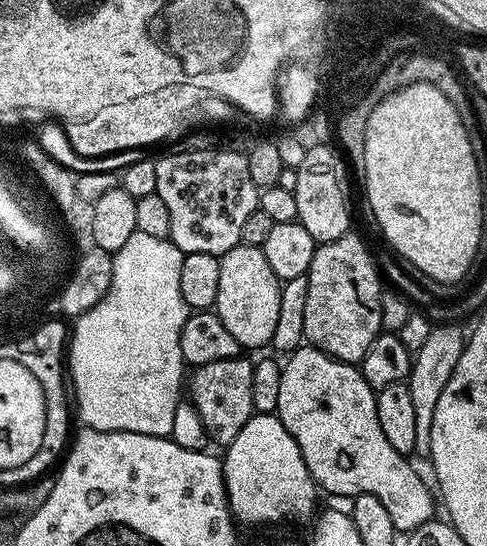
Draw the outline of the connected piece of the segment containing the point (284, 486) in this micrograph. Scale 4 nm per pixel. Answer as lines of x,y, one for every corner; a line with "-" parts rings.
255,412
251,415
248,423
240,427
240,435
225,446
224,453
226,457
221,458
222,478
226,481
226,500
230,502
235,522
243,526
266,525
269,521
302,521
305,517
315,516
314,504
317,501
319,504
320,490
304,463
304,455
300,455
300,447
296,447
296,439
288,435
288,427
284,427
274,413

